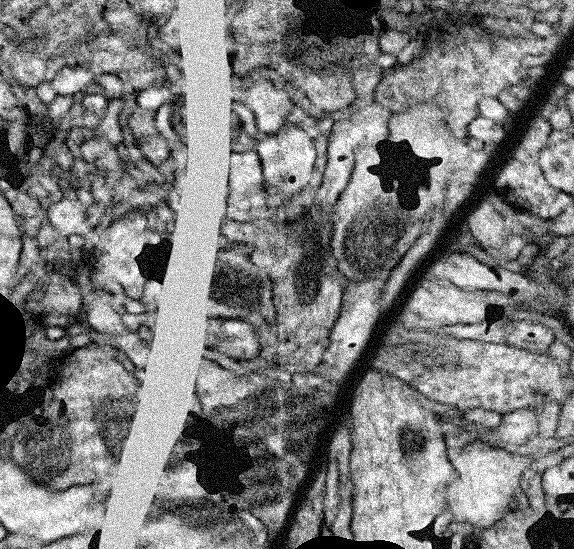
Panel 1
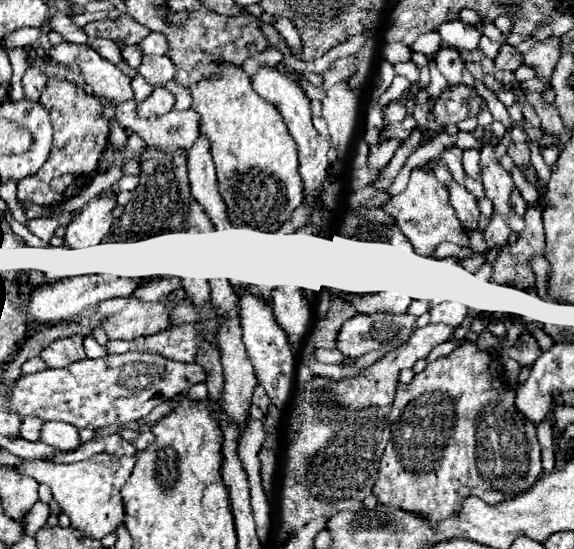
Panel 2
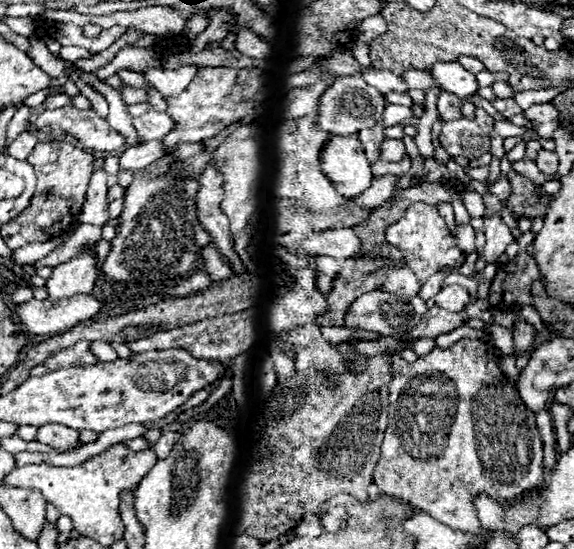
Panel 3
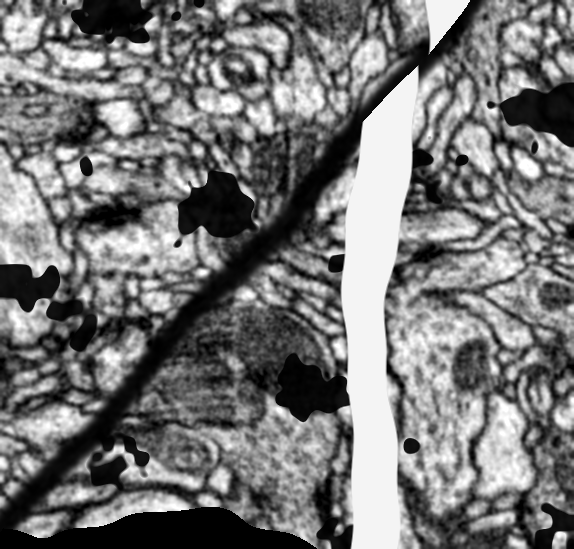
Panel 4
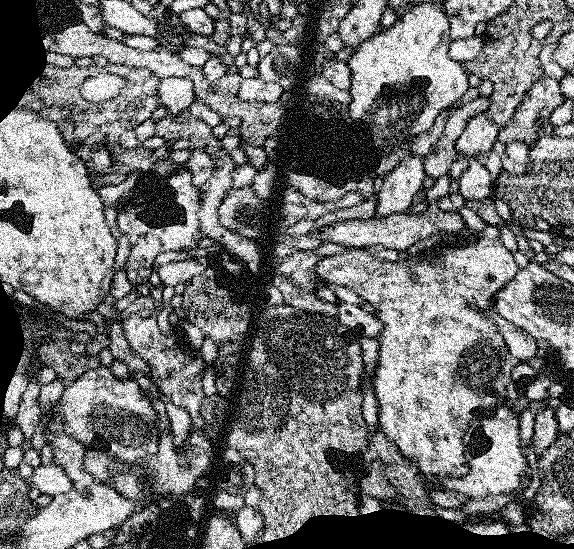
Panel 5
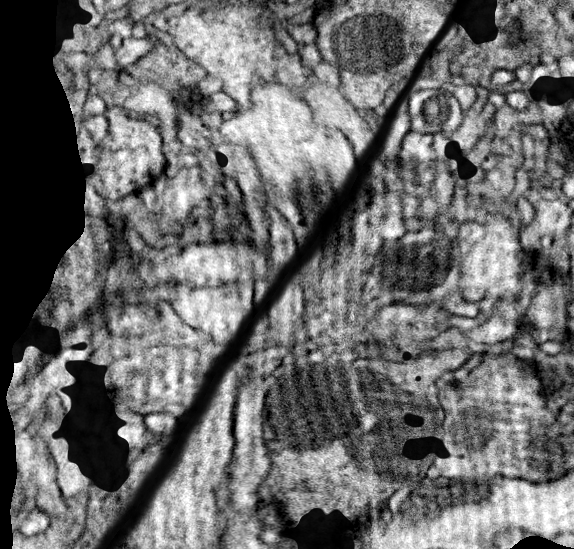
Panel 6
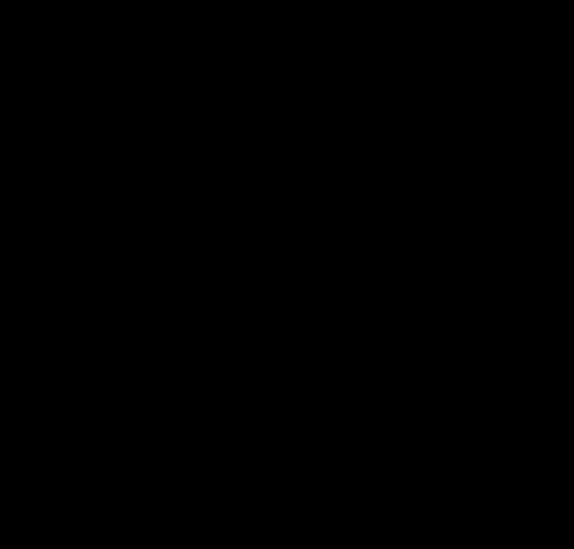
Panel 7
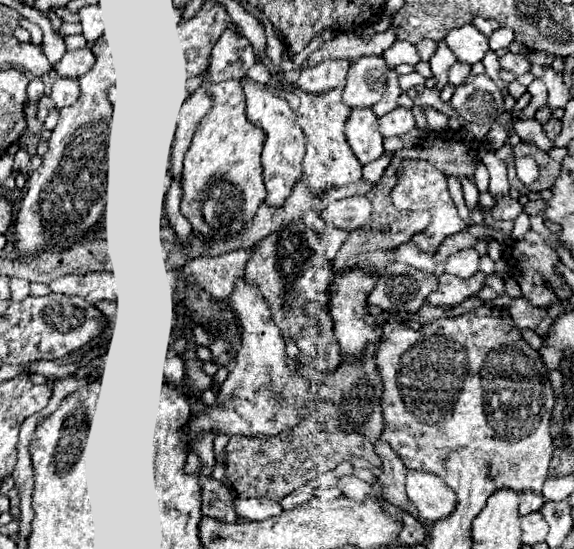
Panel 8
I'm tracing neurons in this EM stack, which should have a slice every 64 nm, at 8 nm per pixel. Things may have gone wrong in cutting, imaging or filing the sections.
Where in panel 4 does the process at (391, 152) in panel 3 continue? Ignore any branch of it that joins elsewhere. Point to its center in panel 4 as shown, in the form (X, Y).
(206, 99)

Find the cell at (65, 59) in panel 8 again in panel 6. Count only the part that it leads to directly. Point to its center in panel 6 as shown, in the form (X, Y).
(221, 102)

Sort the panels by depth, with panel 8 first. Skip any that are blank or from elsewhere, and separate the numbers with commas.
8, 3, 2, 1, 6, 4, 5

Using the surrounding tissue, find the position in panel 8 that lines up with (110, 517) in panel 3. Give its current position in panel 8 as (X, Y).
(7, 452)

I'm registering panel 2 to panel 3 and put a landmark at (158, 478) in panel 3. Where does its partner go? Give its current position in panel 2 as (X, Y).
(140, 476)

